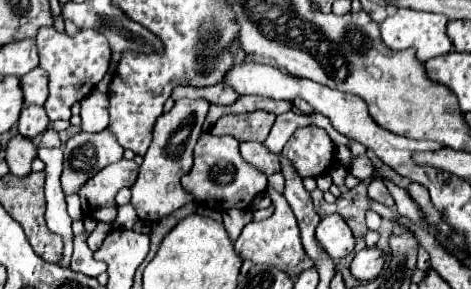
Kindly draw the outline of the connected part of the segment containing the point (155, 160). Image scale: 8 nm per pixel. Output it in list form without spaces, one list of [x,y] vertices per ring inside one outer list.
[[[183,98],[175,102],[173,110],[163,112],[157,118],[151,132],[151,146],[145,154],[143,166],[139,168],[137,182],[131,186],[131,206],[143,222],[157,222],[193,200],[193,196],[183,190],[179,180],[193,166],[193,146],[201,136],[201,126],[207,116],[207,110],[209,104],[205,104],[205,100]]]

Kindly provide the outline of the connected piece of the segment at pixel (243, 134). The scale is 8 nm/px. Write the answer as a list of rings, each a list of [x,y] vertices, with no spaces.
[[[255,110],[253,114],[225,114],[217,120],[211,132],[215,136],[229,134],[239,142],[245,142],[245,140],[265,142],[273,122],[275,122],[275,114],[265,110]]]

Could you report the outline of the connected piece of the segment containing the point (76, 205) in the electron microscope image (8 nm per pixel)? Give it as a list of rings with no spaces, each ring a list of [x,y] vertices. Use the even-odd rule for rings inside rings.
[[[72,194],[70,196],[65,196],[65,201],[67,204],[67,213],[73,220],[82,219],[83,218],[83,210],[81,208],[81,203],[79,200],[79,196],[77,194]]]

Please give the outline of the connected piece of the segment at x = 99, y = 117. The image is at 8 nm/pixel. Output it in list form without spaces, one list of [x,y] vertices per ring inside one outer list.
[[[93,90],[85,100],[81,100],[81,128],[85,132],[101,132],[109,126],[109,96]]]

